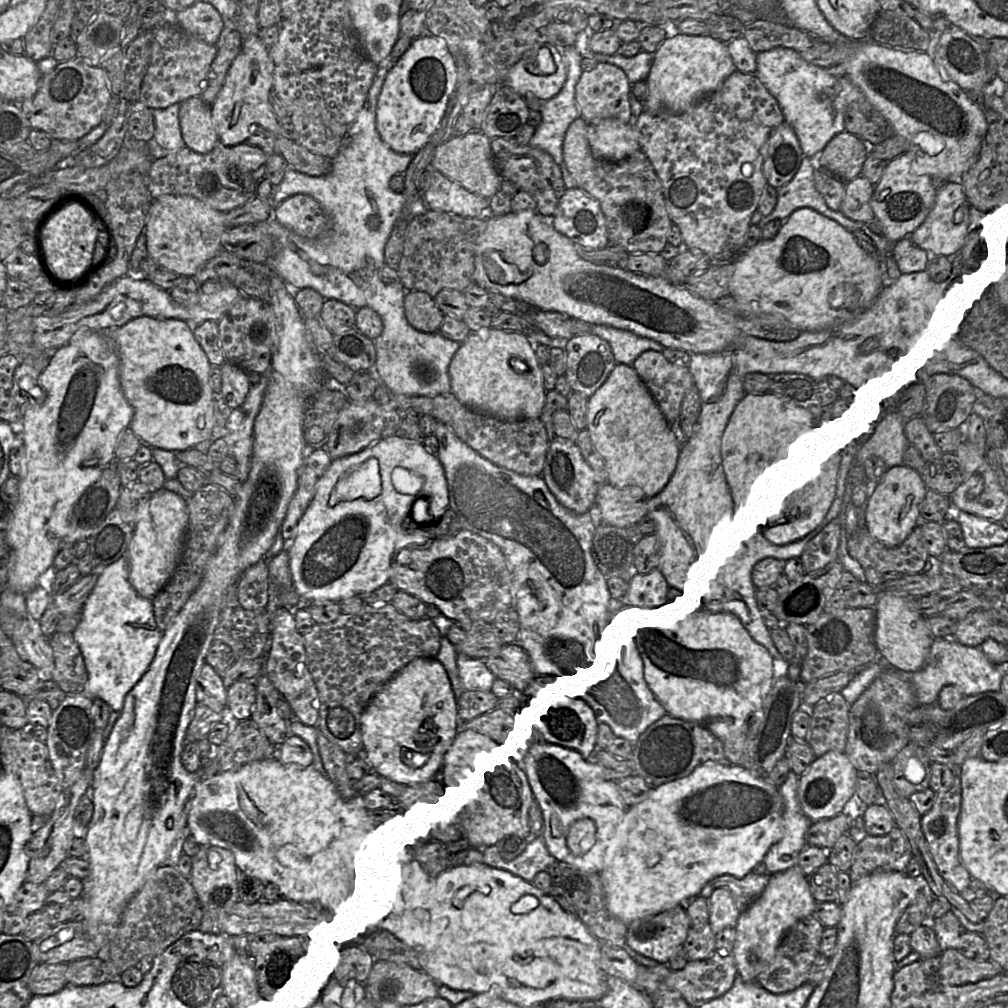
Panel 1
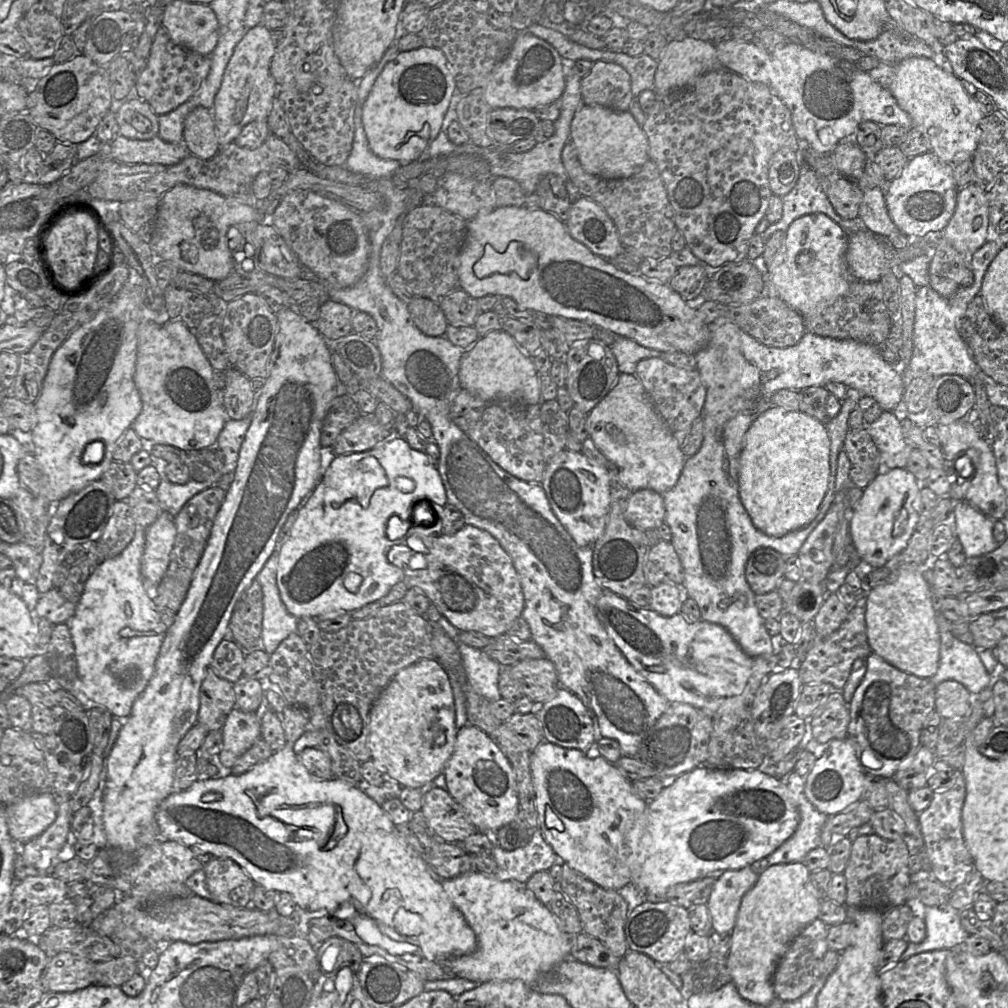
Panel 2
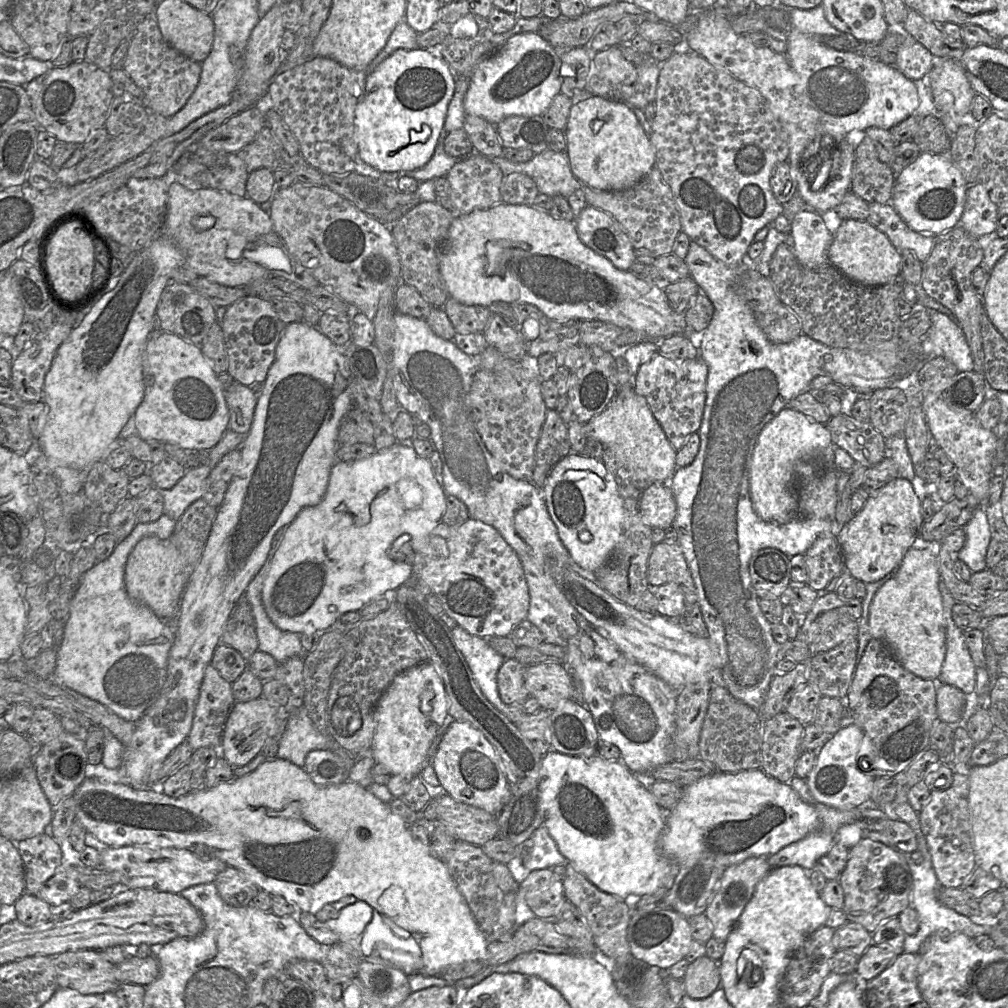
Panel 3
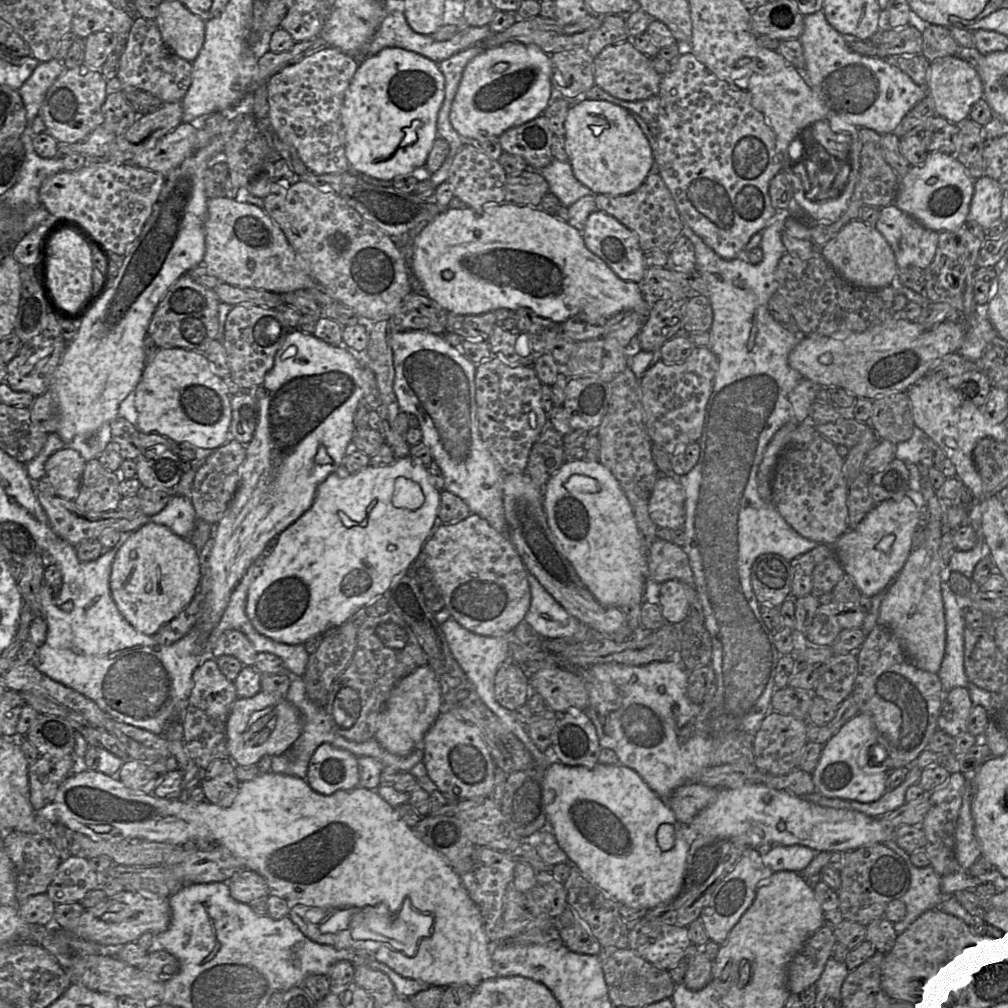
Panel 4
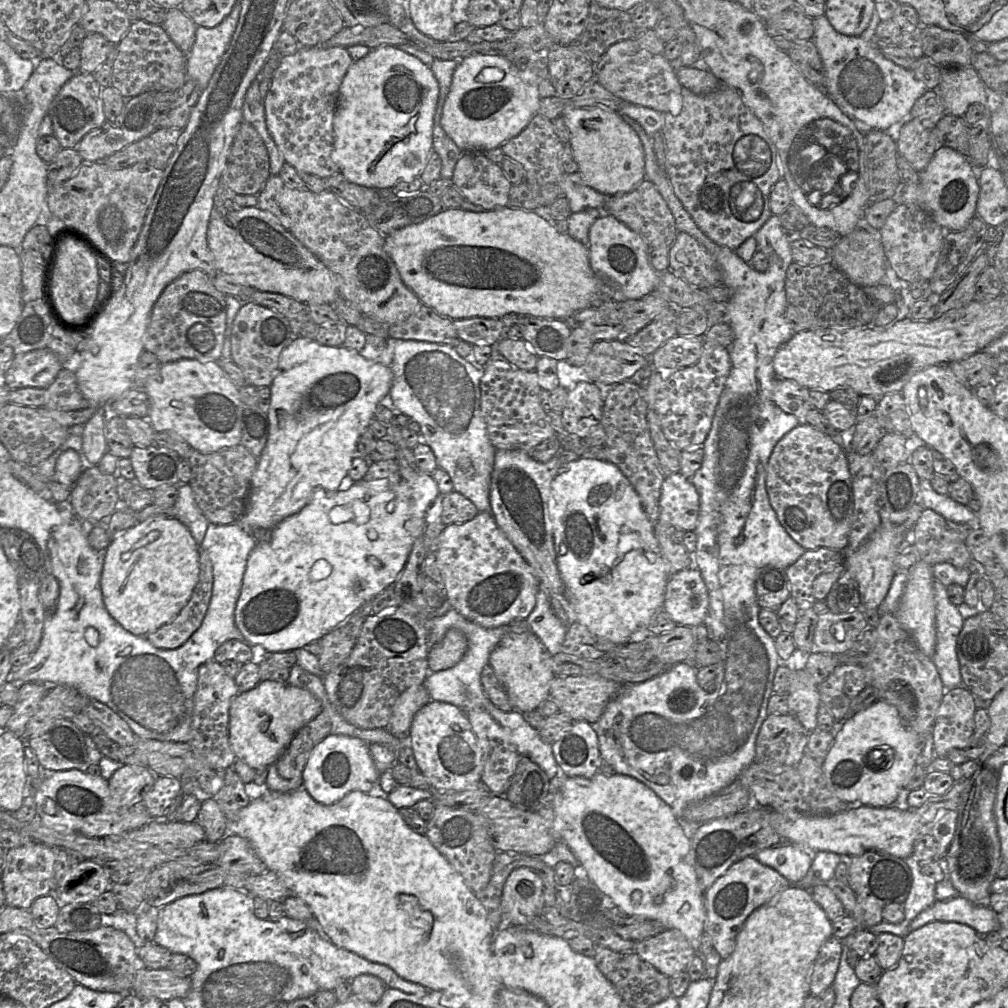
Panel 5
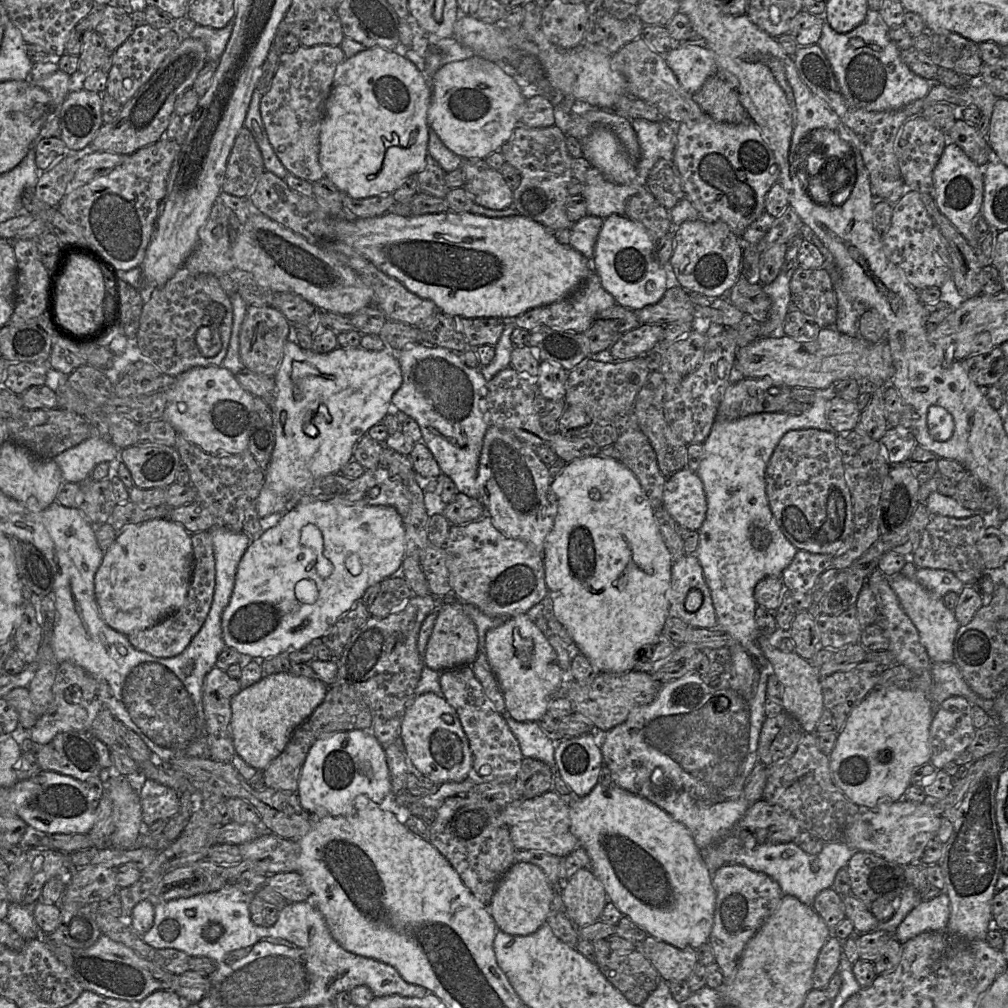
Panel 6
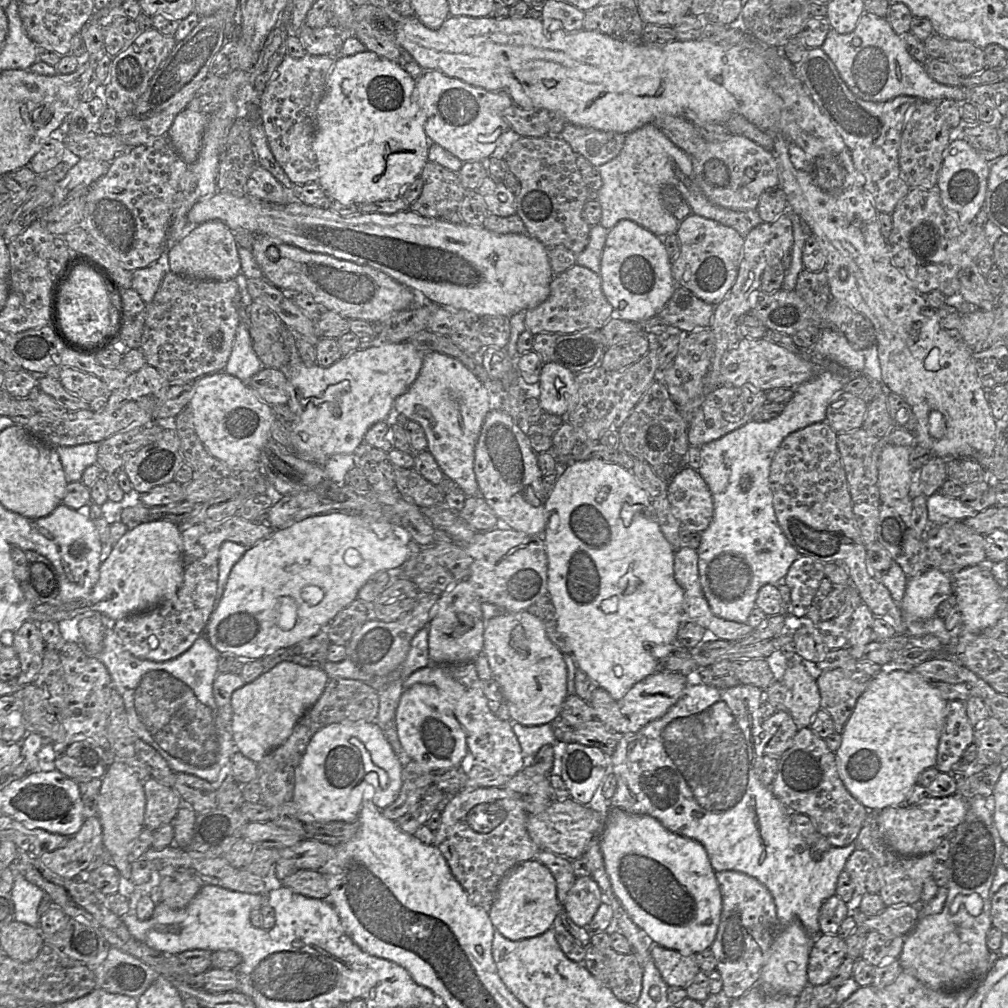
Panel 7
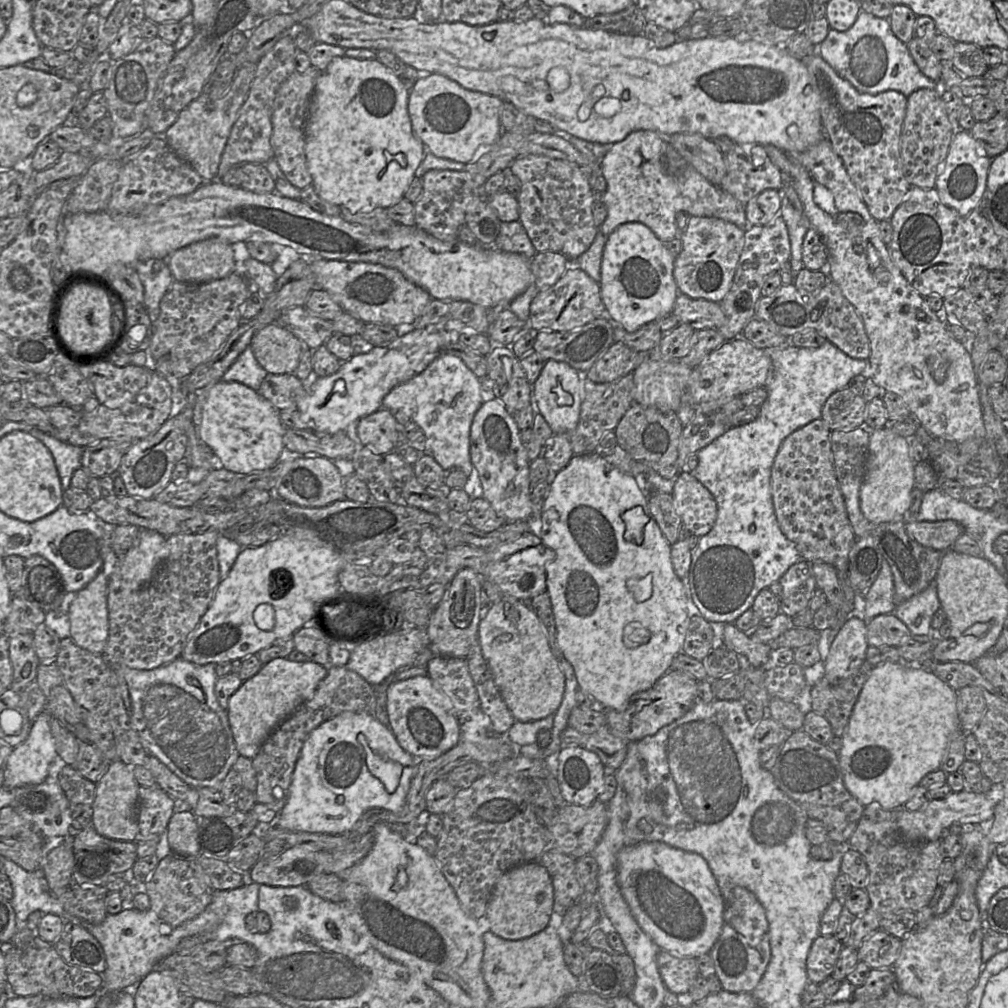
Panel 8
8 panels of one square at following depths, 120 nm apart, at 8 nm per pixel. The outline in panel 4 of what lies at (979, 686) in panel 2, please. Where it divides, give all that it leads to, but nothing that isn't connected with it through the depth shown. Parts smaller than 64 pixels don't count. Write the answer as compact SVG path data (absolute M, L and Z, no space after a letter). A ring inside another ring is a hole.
M948 580L941 582L941 592L946 623L946 645L944 658L939 672L943 690L946 693L956 687L968 688L970 682L964 666L964 632L963 610Z

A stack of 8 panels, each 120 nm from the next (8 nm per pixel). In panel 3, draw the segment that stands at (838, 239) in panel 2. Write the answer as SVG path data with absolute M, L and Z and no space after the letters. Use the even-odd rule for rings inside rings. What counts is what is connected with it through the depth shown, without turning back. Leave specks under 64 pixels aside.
M810 208L797 212L791 220L790 238L794 255L802 265L818 267L829 263L828 249L833 234L828 230L821 214L818 212Z

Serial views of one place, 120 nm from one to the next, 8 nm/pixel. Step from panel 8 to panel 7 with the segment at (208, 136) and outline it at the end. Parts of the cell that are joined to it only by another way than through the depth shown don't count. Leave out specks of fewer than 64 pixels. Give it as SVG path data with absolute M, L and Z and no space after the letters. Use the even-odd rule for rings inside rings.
M186 108L175 117L167 132L171 144L187 165L198 158L207 122L208 115Z

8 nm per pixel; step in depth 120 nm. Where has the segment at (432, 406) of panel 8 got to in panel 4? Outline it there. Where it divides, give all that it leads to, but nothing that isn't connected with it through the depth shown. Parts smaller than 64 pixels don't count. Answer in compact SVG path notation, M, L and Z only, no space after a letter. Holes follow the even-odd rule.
M412 330L406 332L392 332L390 338L390 346L393 354L393 365L395 371L393 390L398 401L400 412L404 412L406 414L410 413L417 416L419 420L419 428L422 431L421 442L429 448L433 456L433 460L438 464L443 473L445 482L444 490L447 490L463 499L463 501L468 505L472 514L476 514L485 519L491 527L508 538L509 530L503 507L503 481L505 473L483 442L478 427L475 396L475 372L478 364L475 364L467 359L459 348L451 346L449 343L447 343L442 335L432 334L427 331Z

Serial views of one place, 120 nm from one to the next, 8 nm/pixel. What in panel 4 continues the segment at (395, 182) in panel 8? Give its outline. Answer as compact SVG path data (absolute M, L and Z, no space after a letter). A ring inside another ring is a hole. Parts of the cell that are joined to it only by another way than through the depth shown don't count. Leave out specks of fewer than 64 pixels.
M396 47L384 48L359 63L341 108L345 154L351 170L393 182L422 170L438 137L437 116L444 96L445 78L438 64L412 51Z

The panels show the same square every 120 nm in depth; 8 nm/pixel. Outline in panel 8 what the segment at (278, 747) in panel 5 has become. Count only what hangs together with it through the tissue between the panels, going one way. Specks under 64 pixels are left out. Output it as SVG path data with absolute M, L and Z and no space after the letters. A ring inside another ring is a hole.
M275 658L263 665L253 677L242 682L229 698L228 720L241 756L251 760L272 732L305 702L311 700L319 683L326 677L325 666L314 661L296 662Z

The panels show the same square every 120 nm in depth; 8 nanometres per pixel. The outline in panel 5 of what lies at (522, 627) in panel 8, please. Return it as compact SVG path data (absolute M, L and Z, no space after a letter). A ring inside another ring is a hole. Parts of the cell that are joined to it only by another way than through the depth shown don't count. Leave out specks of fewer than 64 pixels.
M531 630L507 633L491 652L489 664L505 688L514 710L521 713L534 711L544 700L551 699L550 685L556 676L551 667L551 657Z

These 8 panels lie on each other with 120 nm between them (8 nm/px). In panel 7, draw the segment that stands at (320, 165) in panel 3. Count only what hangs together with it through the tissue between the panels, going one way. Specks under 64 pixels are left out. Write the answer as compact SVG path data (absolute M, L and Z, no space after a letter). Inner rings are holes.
M305 54L294 59L286 55L269 85L259 95L259 116L271 152L291 182L317 182L318 169L313 151L316 111L324 95L328 74L336 58Z

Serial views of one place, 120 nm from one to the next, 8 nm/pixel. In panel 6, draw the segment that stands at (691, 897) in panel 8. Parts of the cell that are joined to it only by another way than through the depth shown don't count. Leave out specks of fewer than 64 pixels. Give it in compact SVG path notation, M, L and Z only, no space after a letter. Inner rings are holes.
M598 783L591 792L582 798L570 798L570 821L571 831L577 838L579 846L583 847L591 860L590 870L598 878L604 887L608 900L611 901L624 917L629 918L640 926L648 936L668 943L679 949L698 949L702 944L709 942L709 937L714 923L716 905L716 893L712 884L712 876L708 870L700 849L697 847L691 832L680 822L659 806L644 797L628 792L616 785L605 787Z

